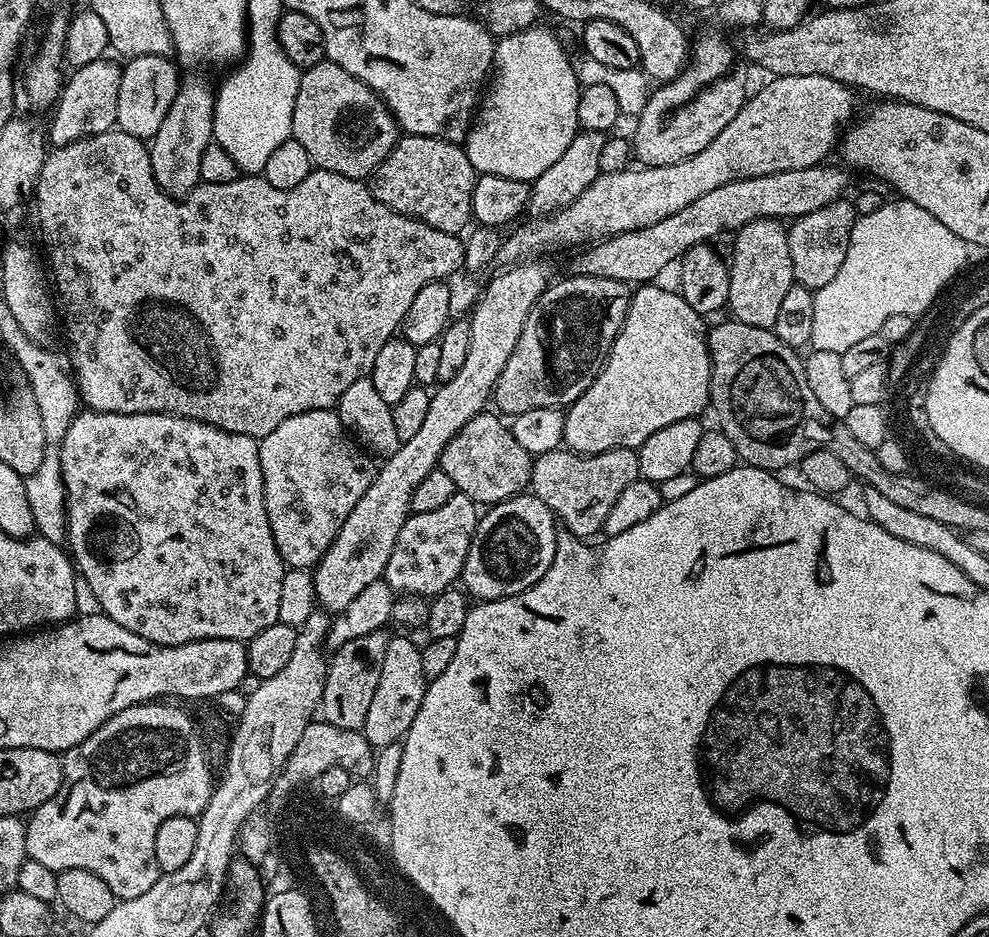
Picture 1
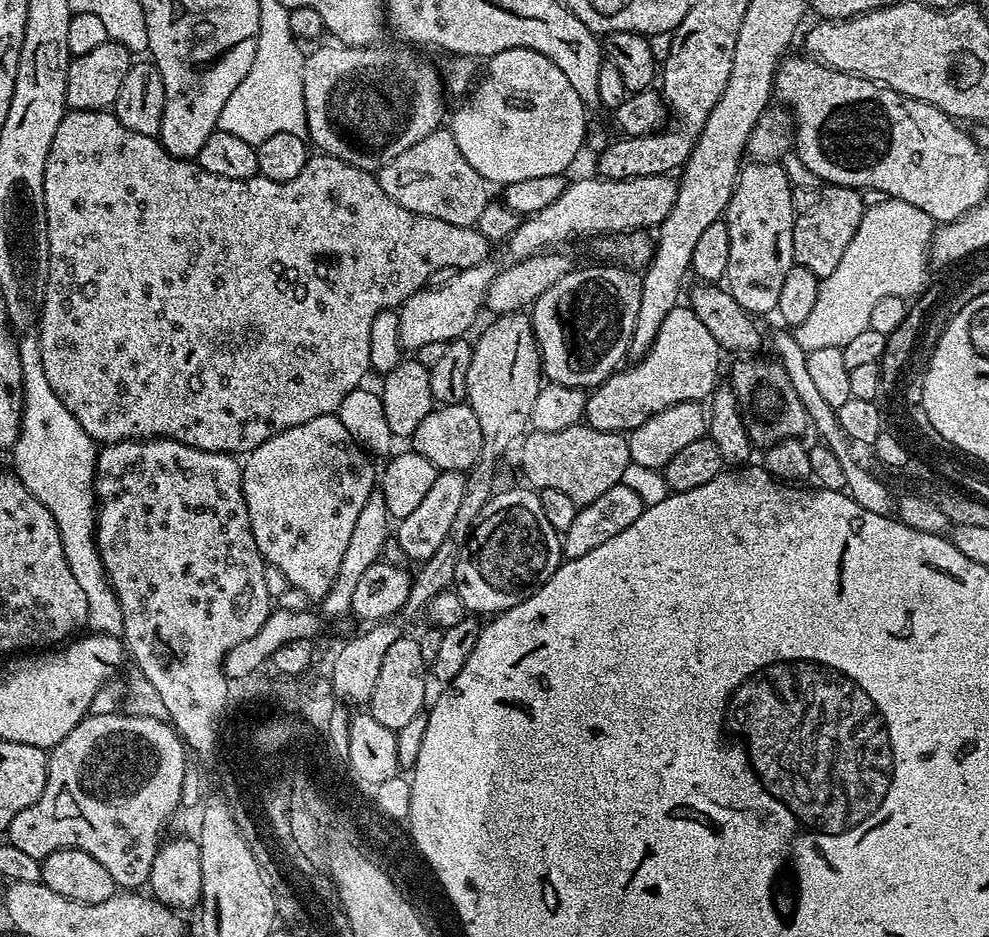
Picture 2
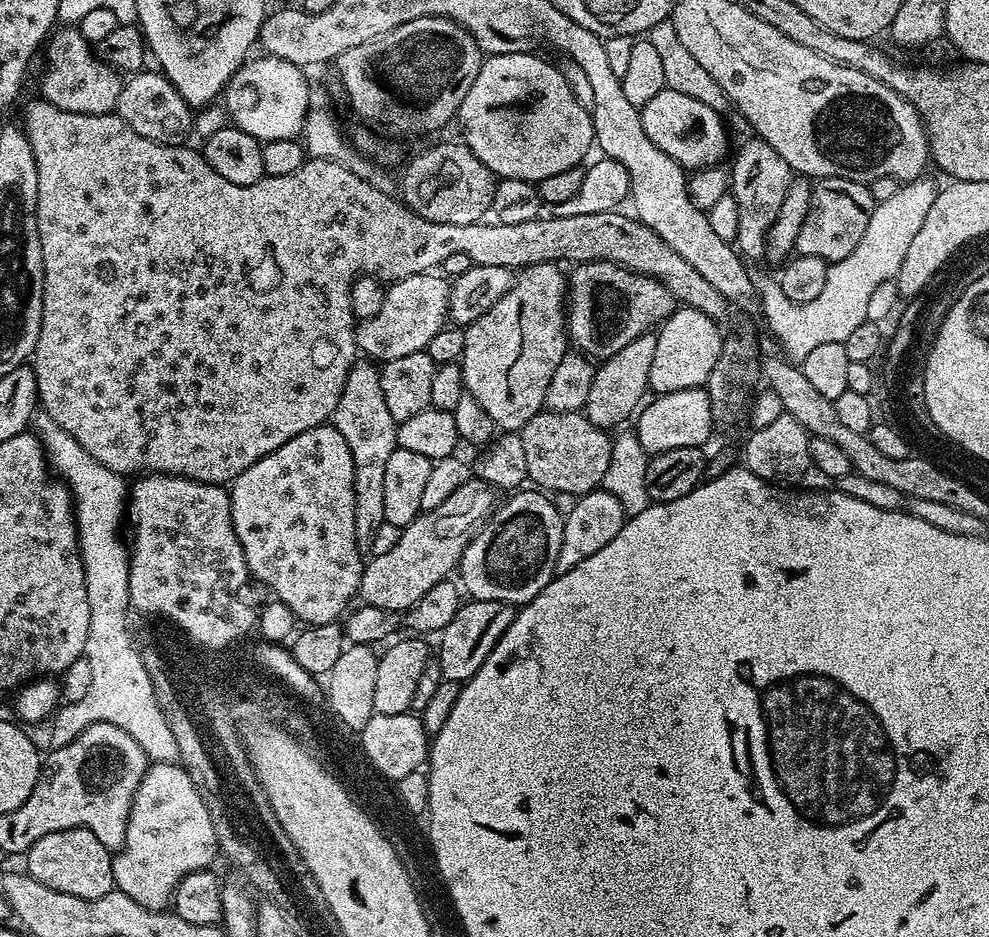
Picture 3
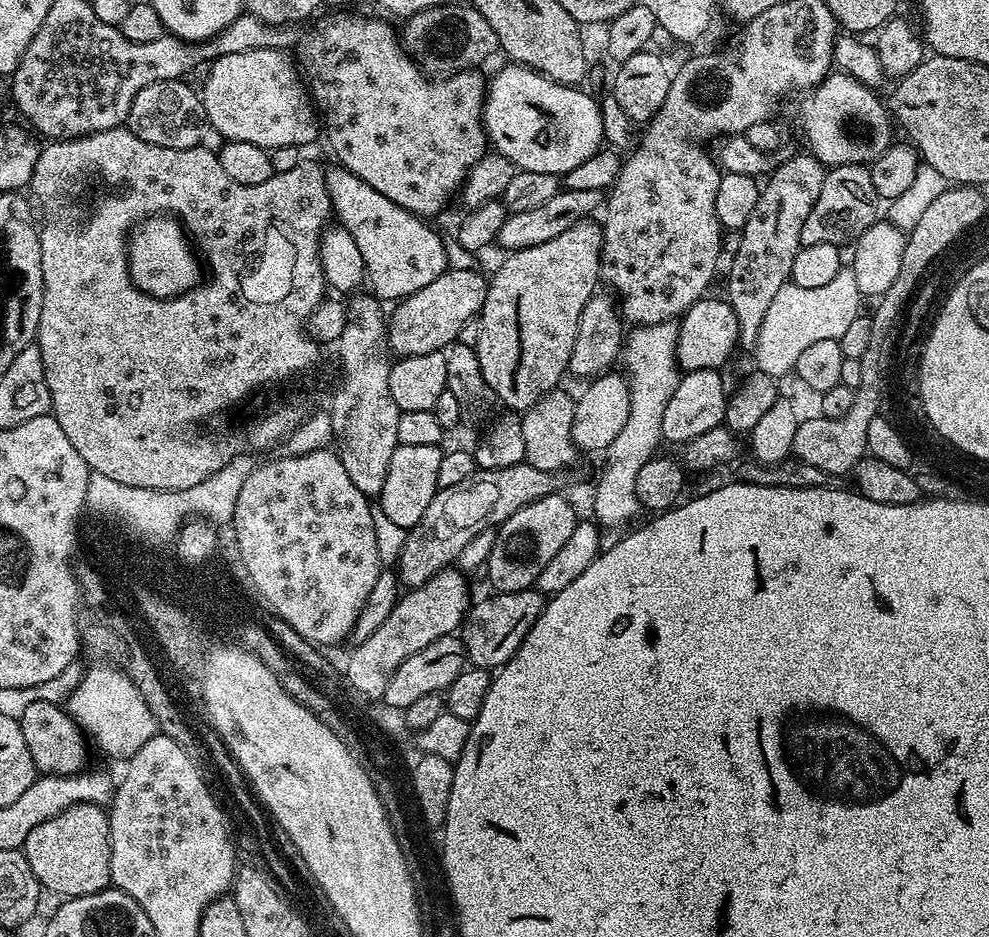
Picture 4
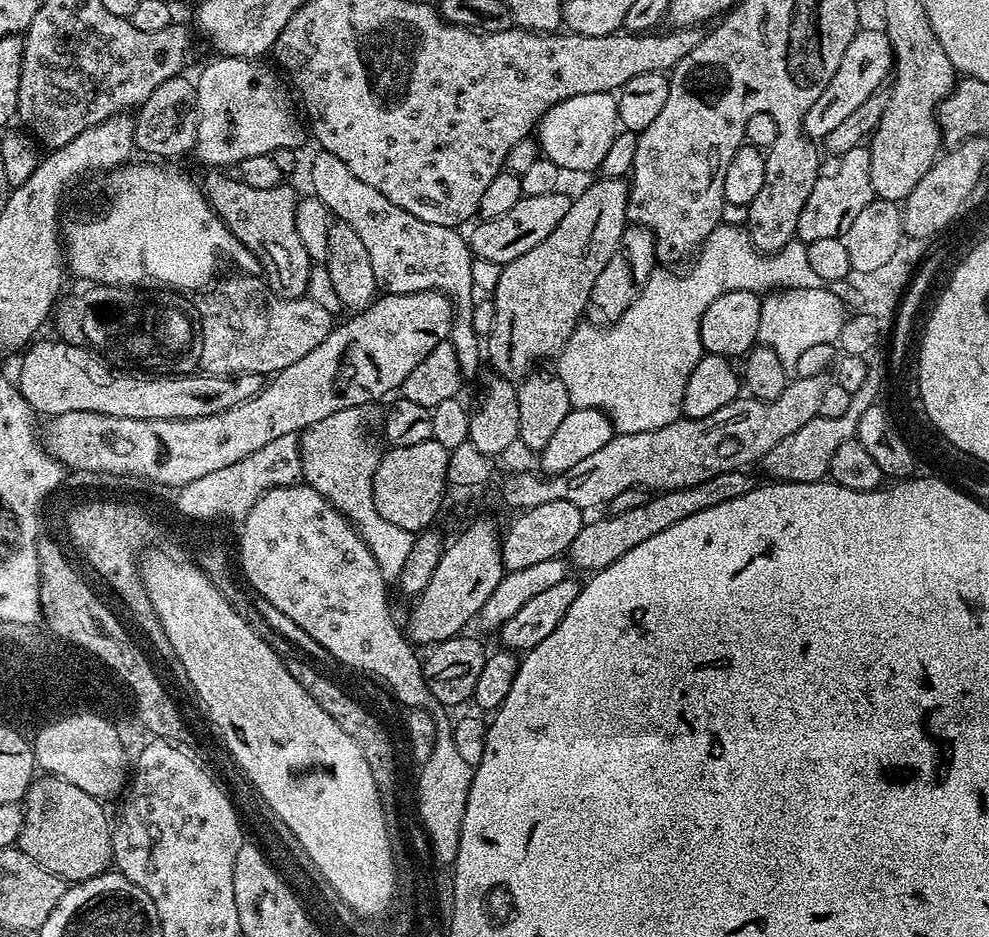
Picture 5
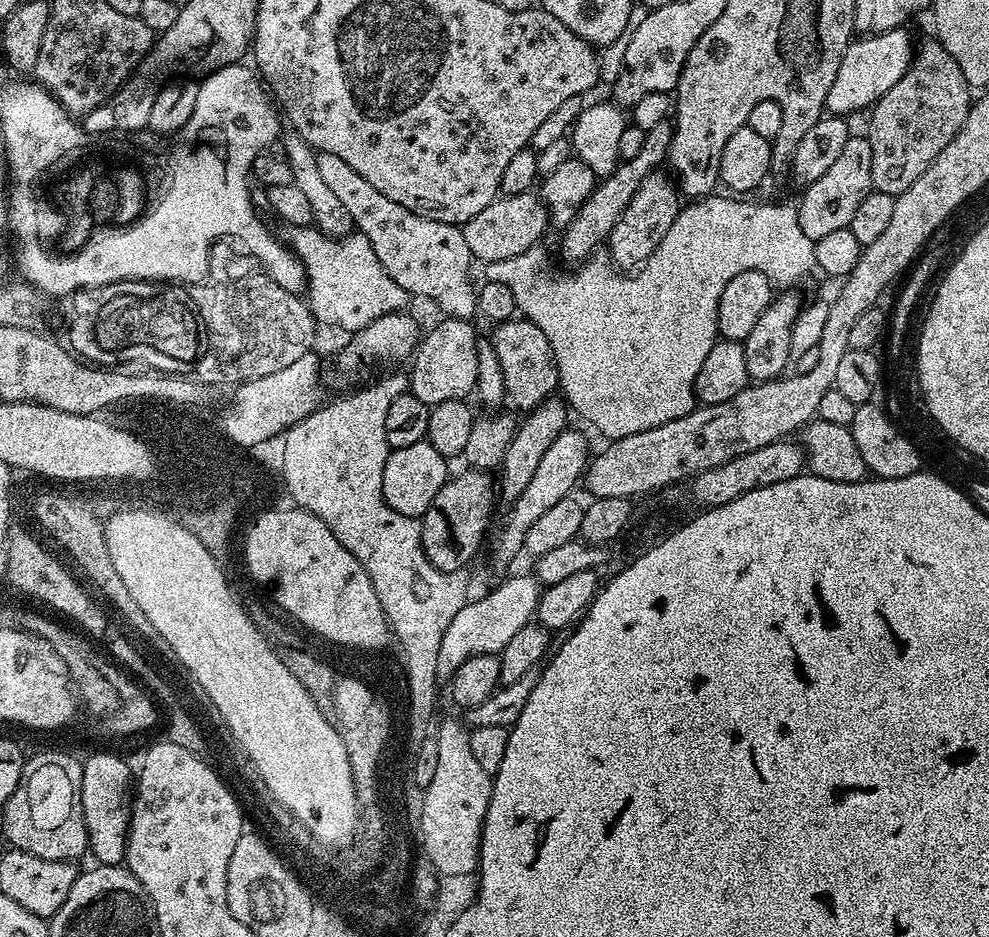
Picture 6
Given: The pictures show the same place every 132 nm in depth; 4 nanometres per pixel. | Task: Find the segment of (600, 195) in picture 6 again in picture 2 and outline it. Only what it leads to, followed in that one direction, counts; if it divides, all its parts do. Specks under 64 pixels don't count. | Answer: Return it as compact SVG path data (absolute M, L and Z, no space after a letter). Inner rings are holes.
M518 311L497 315L493 320L474 340L470 370L466 373L466 402L478 418L478 426L482 426L483 455L488 458L502 455L529 431L530 410L534 410L534 398L538 398L542 387L540 351L531 319Z

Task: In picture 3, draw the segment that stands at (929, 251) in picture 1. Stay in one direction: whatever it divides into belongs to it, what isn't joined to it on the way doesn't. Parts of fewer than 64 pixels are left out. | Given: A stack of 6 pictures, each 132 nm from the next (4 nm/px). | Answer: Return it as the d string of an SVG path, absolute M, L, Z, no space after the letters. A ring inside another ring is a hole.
M928 179L901 183L898 194L877 203L858 246L854 246L846 258L829 267L825 288L810 302L790 302L775 279L759 281L759 311L764 311L764 320L787 359L803 362L806 354L812 353L817 346L826 342L842 344L855 328L868 320L866 305L870 302L870 294L874 294L874 286L895 281L914 234L921 229L922 222L926 222L930 206L934 206L938 184Z

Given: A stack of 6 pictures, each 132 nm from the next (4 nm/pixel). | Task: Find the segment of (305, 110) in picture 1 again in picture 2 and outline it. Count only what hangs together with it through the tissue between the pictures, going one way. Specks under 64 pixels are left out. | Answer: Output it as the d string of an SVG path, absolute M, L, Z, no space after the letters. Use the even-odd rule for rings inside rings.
M339 42L328 43L332 44L321 43L316 46L321 48L305 55L302 74L302 94L308 127L306 136L315 147L316 144L320 147L317 149L323 155L345 160L347 164L375 173L381 164L388 164L398 158L402 150L410 150L410 146L422 142L426 134L441 127L445 85L437 73L435 76L422 61L416 60L414 53L395 52L392 48L380 48L381 46L350 48Z

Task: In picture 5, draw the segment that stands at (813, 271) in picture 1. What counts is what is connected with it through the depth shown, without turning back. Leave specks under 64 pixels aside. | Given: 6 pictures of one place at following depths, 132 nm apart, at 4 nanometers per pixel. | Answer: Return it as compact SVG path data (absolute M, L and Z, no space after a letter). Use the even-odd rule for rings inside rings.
M861 146L854 150L846 150L835 161L833 172L825 171L814 182L814 190L810 190L810 198L806 198L806 206L802 206L802 215L798 218L798 230L795 239L809 245L822 238L841 238L850 230L854 218L874 199L870 186L870 162L872 149Z

